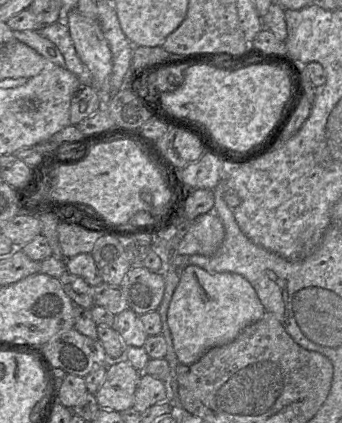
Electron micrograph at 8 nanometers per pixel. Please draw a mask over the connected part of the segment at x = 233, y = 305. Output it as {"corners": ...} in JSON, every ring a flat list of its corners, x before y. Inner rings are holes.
{"corners":[[196,265,183,271,173,293,167,322,181,364,196,362,209,349,232,342,241,331,260,320,265,308,252,285,236,273,208,272]]}

